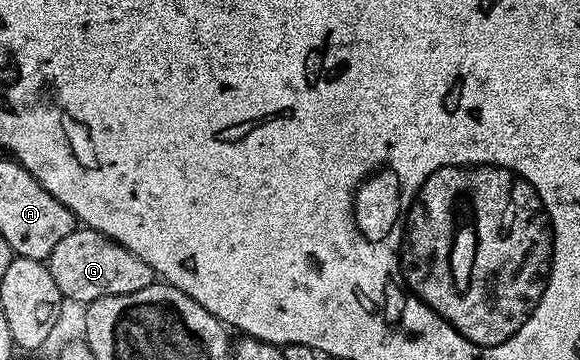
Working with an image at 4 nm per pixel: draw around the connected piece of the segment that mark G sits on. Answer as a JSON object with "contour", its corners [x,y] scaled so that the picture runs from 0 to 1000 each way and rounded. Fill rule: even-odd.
{"contour":[[[145,625],[116,647],[116,658],[88,692],[81,739],[95,792],[102,792],[107,833],[119,839],[121,831],[138,847],[162,842],[178,825],[240,814],[240,803],[253,803],[267,781],[260,736],[253,736],[247,714],[233,714],[226,692]]]}

